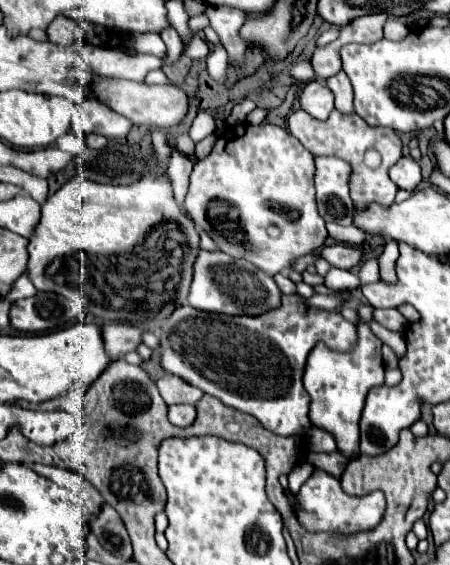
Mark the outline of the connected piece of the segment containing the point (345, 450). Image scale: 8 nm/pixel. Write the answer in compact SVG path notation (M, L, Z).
M360 323L358 327L358 343L352 351L340 353L328 349L324 343L318 343L308 357L304 371L304 387L312 397L310 403L310 421L312 425L324 427L336 437L338 451L346 457L356 457L358 451L358 421L364 407L364 399L372 387L384 383L384 367L382 367L382 341L370 331L370 327Z

